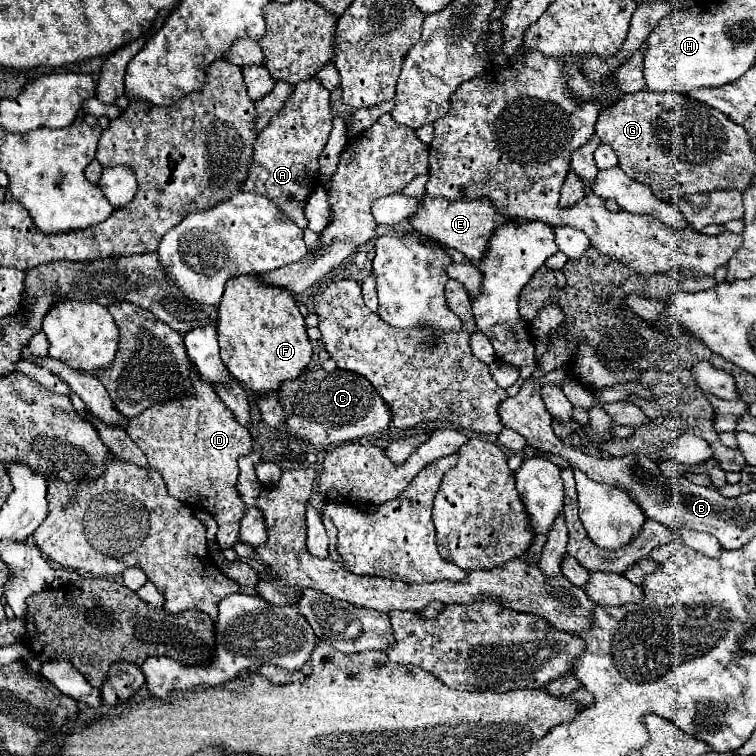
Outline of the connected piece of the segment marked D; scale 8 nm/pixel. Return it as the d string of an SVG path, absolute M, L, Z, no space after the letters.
M195 367L189 371L193 395L151 405L141 415L131 417L127 435L145 453L149 465L163 475L171 497L193 509L203 509L217 519L217 543L221 549L231 549L239 539L239 521L245 509L245 503L235 489L239 479L237 459L249 455L253 443L249 431L223 405L211 383L201 381Z

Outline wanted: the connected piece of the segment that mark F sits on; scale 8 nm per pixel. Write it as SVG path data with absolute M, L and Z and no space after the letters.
M255 275L235 277L227 283L219 305L217 339L227 371L259 397L279 391L287 379L297 379L313 353L295 297L285 289L263 285Z

